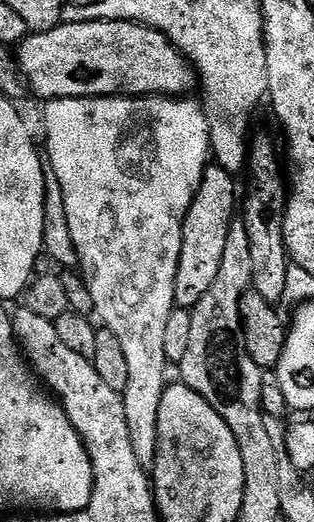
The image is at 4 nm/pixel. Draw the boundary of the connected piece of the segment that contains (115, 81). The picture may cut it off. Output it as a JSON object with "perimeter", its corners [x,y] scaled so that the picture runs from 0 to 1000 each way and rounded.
{"perimeter":[[[229,40],[166,59],[96,63],[51,94],[51,115],[111,188],[188,186],[564,186],[624,163],[618,126],[510,59],[417,40]]]}

